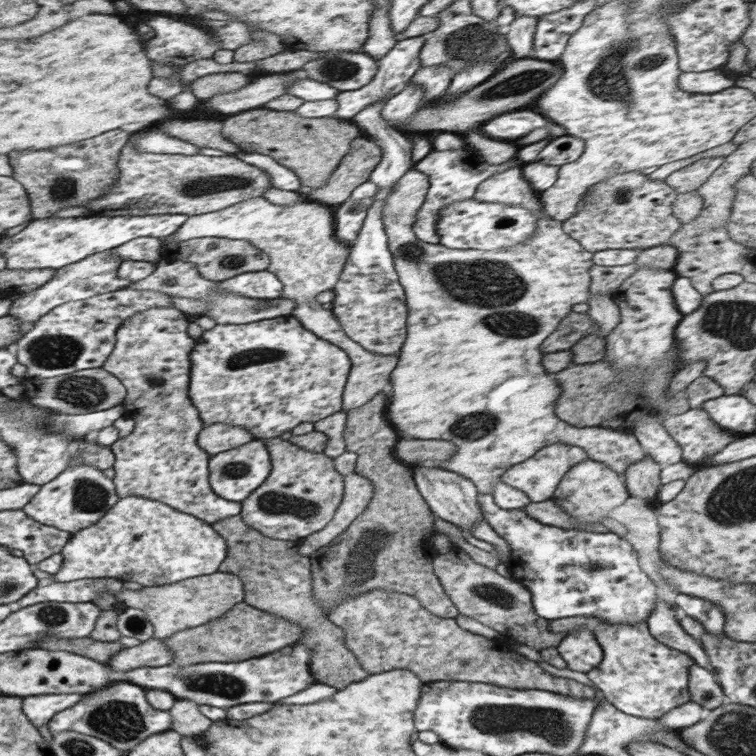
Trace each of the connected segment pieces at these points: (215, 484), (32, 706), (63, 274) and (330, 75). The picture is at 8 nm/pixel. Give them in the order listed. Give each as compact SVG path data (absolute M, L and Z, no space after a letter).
M254 438L250 443L211 455L211 488L214 489L219 496L224 497L224 500L241 503L268 478L270 471L271 460L270 453L268 453L268 449L266 449L266 443L264 443L264 439Z
M56 693L56 694L40 694L40 696L24 697L24 712L30 718L31 722L36 724L36 728L40 730L44 740L52 741L52 732L46 730L48 722L60 712L64 712L69 708L75 707L79 702L82 702L86 695L78 693Z
M111 251L100 252L94 256L88 257L82 262L71 264L65 268L58 269L59 275L51 280L47 286L40 288L32 293L22 294L14 302L9 316L15 317L23 324L24 335L28 334L42 318L50 315L55 308L68 304L68 302L77 302L87 300L100 294L110 293L115 290L127 288L133 281L121 279L118 277L118 267L122 260L112 254Z
M324 51L301 68L309 79L340 91L358 90L378 72L374 58L360 51Z

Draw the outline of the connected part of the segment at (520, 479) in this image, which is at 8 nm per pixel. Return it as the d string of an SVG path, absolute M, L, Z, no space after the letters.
M566 443L550 444L536 452L530 459L523 463L516 464L502 476L503 482L517 488L520 492L524 492L531 502L544 502L552 498L556 490L559 488L559 483L562 482L564 474L570 471L572 467L588 460L588 453L580 447L568 445Z

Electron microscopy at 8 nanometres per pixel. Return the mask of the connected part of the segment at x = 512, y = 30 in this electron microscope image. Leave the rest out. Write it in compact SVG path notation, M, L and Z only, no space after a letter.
M516 16L506 29L513 60L533 58L534 31L538 17Z

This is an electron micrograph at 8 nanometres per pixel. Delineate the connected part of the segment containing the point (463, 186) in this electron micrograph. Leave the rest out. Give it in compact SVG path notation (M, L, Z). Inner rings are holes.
M464 144L460 150L432 150L420 161L414 163L416 168L422 173L426 173L430 186L427 190L426 202L423 204L419 212L419 220L415 224L416 234L422 241L428 241L430 244L440 242L441 233L439 232L440 215L443 210L447 210L450 203L460 202L466 199L472 199L478 192L479 187L486 180L492 178L492 175L500 174L500 171L515 167L522 164L517 156L510 158L504 164L486 164L474 148L470 148L468 144Z

